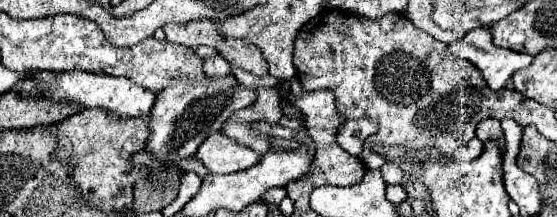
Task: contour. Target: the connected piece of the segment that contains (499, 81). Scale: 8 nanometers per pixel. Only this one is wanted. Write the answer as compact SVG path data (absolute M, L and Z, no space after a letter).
M472 30L470 34L464 34L460 40L448 44L448 50L456 54L458 58L464 58L472 62L484 76L486 84L492 90L504 88L506 80L520 68L530 66L532 56L522 52L504 50L492 44L490 32L484 30Z

